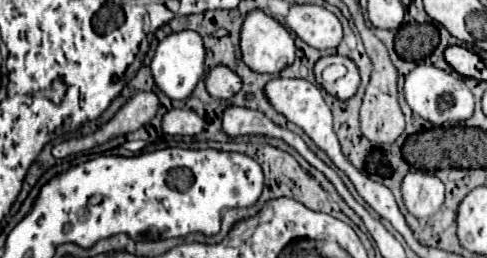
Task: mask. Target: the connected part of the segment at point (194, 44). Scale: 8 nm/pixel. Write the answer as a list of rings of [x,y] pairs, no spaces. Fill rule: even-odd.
[[[195,31],[171,33],[169,37],[165,37],[157,45],[155,57],[151,61],[151,73],[157,89],[173,101],[185,101],[193,93],[199,79],[203,77],[203,71],[205,71],[205,47],[201,35]]]

